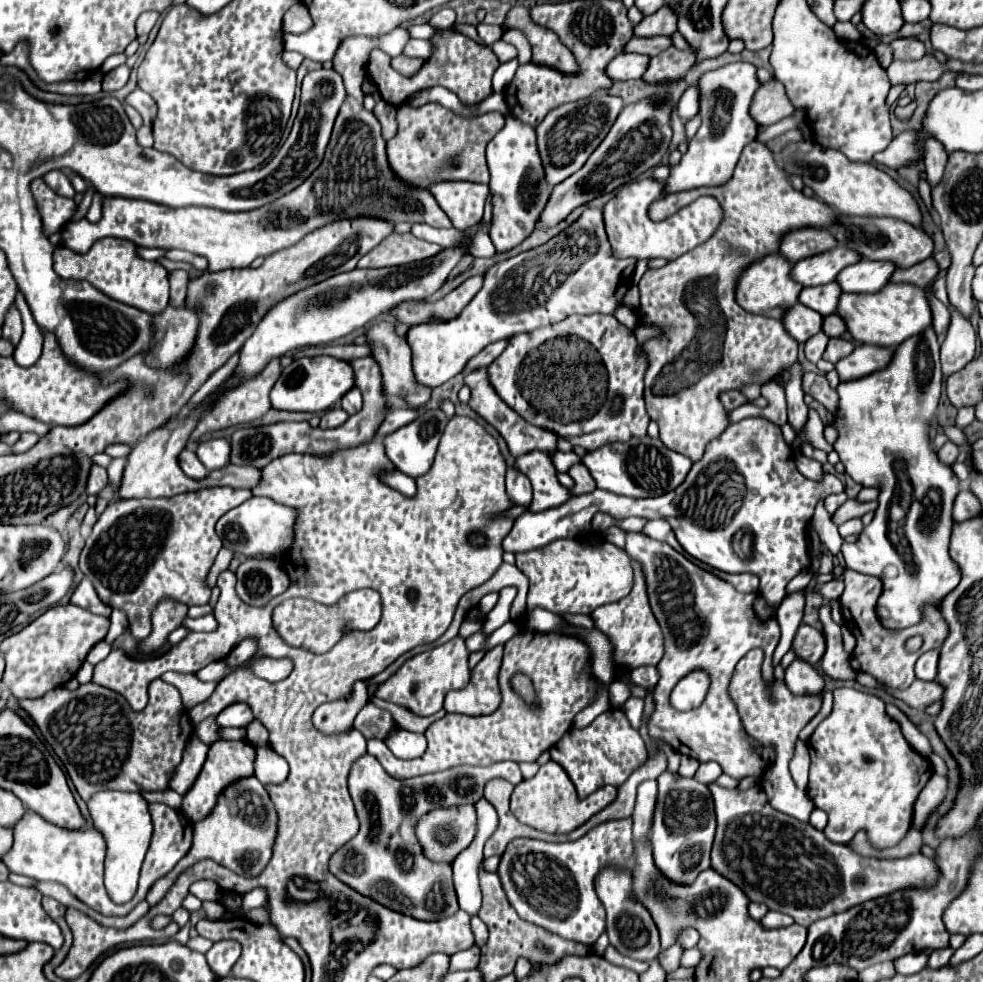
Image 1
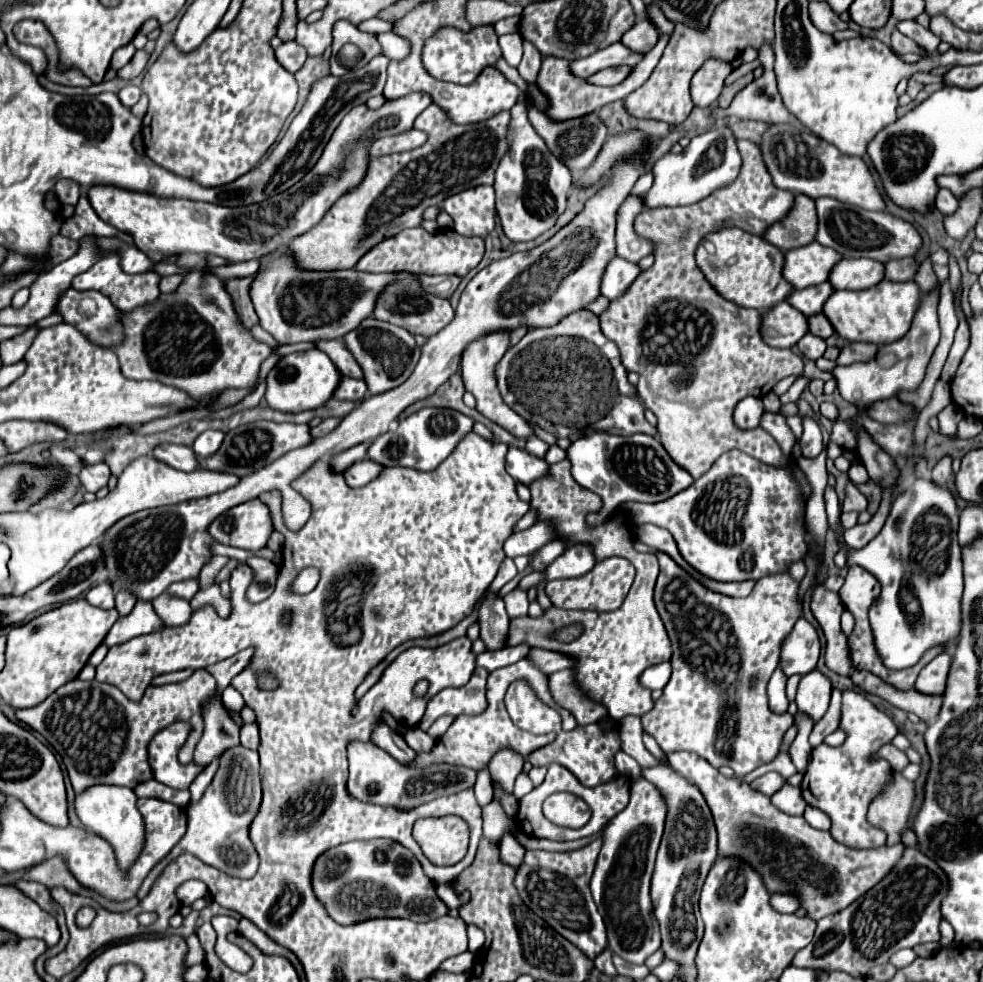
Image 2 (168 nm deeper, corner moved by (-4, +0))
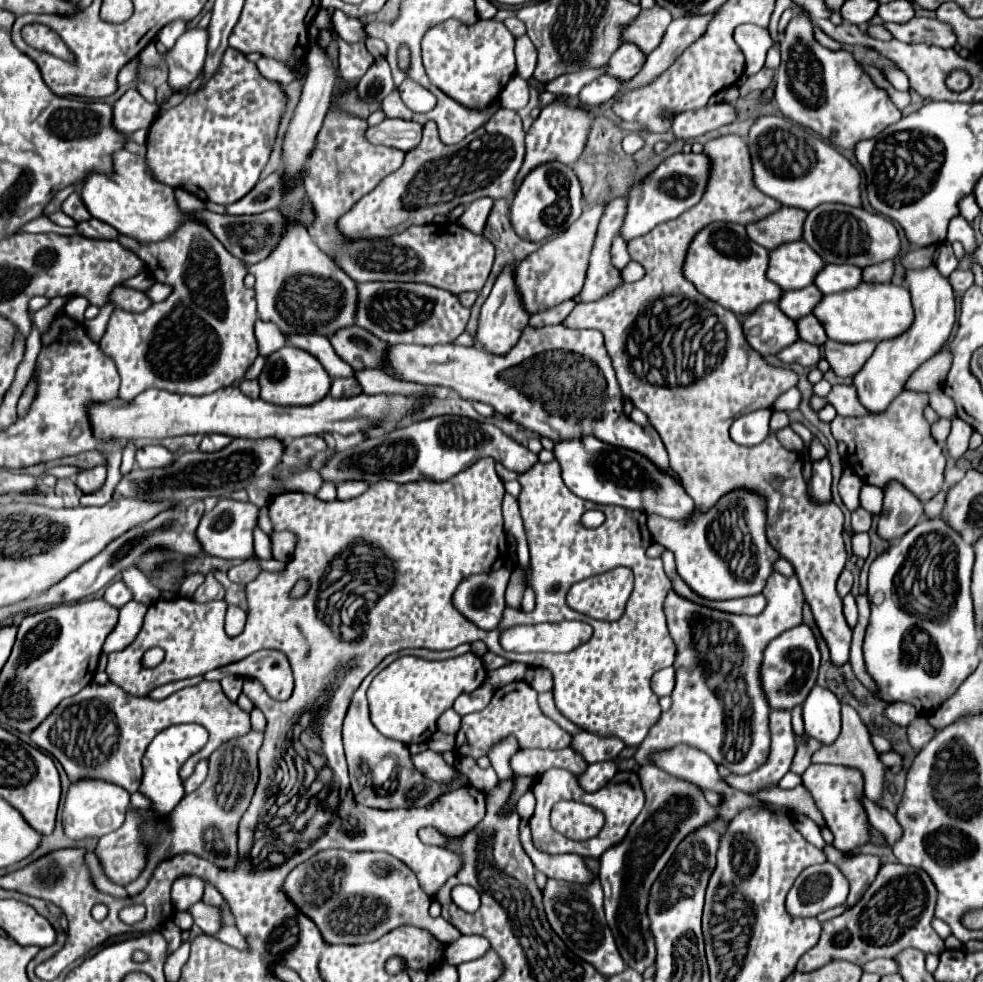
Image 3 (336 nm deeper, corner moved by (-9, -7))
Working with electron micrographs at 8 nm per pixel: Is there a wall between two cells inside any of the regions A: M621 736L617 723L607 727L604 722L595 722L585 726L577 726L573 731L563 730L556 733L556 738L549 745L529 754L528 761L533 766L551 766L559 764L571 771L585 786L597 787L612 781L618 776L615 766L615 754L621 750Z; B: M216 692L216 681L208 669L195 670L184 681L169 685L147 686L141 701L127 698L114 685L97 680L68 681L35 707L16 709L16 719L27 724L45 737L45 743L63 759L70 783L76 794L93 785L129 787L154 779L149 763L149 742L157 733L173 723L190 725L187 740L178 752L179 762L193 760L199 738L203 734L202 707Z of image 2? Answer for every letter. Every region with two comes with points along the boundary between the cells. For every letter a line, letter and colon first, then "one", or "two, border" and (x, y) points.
A: one
B: one

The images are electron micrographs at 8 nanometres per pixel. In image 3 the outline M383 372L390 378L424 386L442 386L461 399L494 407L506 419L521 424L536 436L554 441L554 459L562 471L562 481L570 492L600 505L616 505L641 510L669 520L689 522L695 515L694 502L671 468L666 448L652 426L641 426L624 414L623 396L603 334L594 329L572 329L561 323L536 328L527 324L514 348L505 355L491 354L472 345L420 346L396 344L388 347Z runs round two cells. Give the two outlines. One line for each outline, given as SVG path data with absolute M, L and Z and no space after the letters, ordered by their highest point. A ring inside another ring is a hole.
M529 323L524 328L524 331L518 339L516 346L509 350L509 352L505 355L491 354L491 352L481 350L481 347L477 345L472 345L472 347L464 347L460 346L459 344L452 343L434 346L420 346L400 343L388 347L385 354L385 367L383 367L382 370L385 372L385 374L388 374L390 378L402 380L402 382L413 382L414 384L423 384L424 386L442 386L444 388L448 388L450 394L455 394L461 399L490 405L490 407L494 407L495 411L499 412L500 415L503 415L506 419L521 424L523 428L531 430L536 434L536 436L546 436L546 438L553 440L554 443L560 440L578 439L589 435L595 436L595 438L598 438L598 440L602 440L602 442L606 442L606 444L611 444L611 446L619 446L633 450L633 452L638 452L638 454L648 458L652 464L657 465L658 469L661 469L662 473L669 474L669 476L673 477L673 480L680 483L678 474L670 466L669 456L667 456L666 448L664 447L658 432L656 432L652 426L638 425L630 420L630 417L624 414L622 391L621 388L618 387L617 376L614 373L611 358L606 351L603 334L601 334L599 330L572 329L569 327L563 327L561 323L536 328Z
M595 436L560 440L552 450L562 471L562 481L570 492L583 500L600 505L616 505L629 510L641 510L669 520L689 522L695 515L694 502L681 483L662 473L648 458L627 448L611 446Z

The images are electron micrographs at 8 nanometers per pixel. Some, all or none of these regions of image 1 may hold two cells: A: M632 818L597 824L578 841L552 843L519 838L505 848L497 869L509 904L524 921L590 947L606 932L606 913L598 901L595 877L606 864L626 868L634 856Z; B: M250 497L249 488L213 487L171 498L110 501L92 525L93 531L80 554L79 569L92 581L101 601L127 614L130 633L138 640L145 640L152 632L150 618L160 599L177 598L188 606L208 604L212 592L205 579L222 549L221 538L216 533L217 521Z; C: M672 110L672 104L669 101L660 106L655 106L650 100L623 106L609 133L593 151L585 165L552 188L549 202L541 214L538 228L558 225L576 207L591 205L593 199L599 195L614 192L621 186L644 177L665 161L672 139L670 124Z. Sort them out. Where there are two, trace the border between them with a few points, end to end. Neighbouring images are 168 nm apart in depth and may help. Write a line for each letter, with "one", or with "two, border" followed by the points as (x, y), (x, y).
A: one
B: one
C: one

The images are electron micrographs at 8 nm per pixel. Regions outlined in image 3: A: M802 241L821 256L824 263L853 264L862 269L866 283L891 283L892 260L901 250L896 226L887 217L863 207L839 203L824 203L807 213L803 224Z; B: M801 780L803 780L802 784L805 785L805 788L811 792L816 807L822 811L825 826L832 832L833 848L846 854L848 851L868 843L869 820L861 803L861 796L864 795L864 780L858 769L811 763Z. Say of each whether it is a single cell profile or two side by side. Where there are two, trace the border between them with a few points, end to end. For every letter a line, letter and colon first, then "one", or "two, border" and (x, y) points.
A: two, border (891, 261), (886, 259), (861, 268)
B: one

